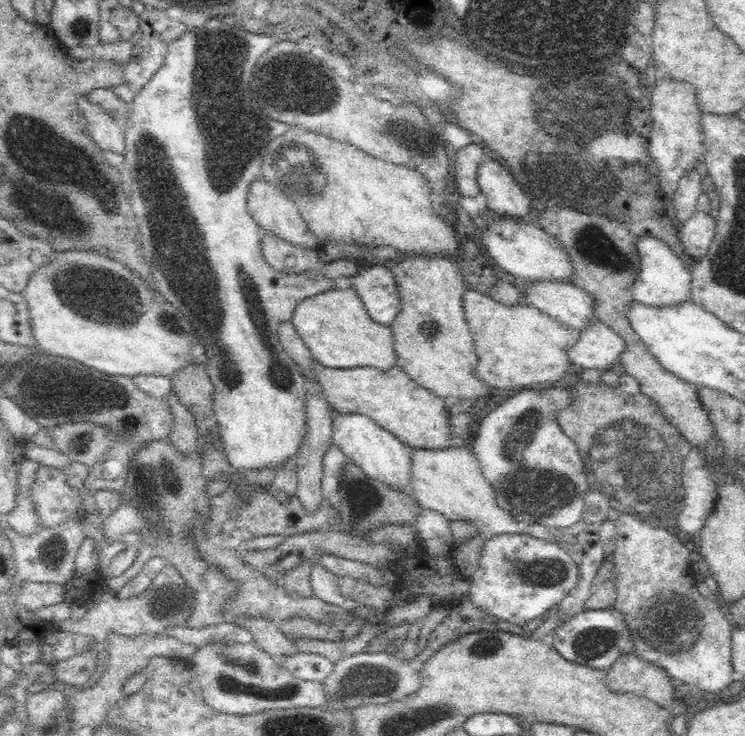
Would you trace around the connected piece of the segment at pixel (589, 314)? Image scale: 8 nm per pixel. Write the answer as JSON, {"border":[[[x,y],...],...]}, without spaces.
{"border":[[[536,280],[532,284],[534,286],[528,288],[528,298],[524,298],[524,304],[536,306],[552,320],[566,324],[576,332],[584,332],[588,326],[600,322],[592,296],[578,288],[574,282]]]}

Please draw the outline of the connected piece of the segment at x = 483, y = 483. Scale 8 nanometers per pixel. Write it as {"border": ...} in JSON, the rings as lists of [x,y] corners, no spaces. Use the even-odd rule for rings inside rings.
{"border":[[[452,446],[446,450],[416,450],[412,452],[412,496],[426,510],[436,510],[448,520],[472,522],[476,530],[488,538],[500,534],[526,534],[528,524],[516,522],[512,512],[504,510],[496,502],[496,490],[484,478],[482,468],[472,450],[466,446]]]}

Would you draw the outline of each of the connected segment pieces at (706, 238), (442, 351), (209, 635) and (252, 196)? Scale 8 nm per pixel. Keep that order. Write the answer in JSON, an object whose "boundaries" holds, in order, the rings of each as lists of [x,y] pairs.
{"boundaries":[[[[692,214],[678,232],[684,246],[684,254],[690,258],[704,258],[716,236],[716,218],[714,214]]],[[[406,256],[402,260],[374,262],[374,266],[384,266],[396,276],[402,308],[390,326],[394,332],[398,366],[420,386],[444,400],[450,400],[450,396],[458,400],[480,400],[496,394],[494,386],[474,374],[480,358],[462,308],[464,280],[456,260],[440,256]]],[[[218,622],[214,626],[202,626],[202,628],[188,628],[188,626],[170,626],[166,628],[168,636],[174,636],[176,640],[182,640],[188,646],[206,646],[216,642],[238,642],[238,644],[250,644],[254,638],[252,634],[242,628],[240,624],[224,624]]],[[[258,178],[250,186],[250,192],[248,192],[248,212],[250,212],[252,220],[256,222],[256,226],[262,228],[262,232],[274,234],[276,238],[288,242],[294,248],[308,248],[308,250],[318,250],[320,248],[316,236],[308,230],[306,222],[302,220],[296,204],[288,196],[284,196],[284,188],[276,188],[268,180],[264,180],[264,178]]]]}

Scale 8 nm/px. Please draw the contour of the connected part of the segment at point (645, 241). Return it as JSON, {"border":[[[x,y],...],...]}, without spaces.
{"border":[[[638,236],[636,248],[642,256],[642,266],[632,286],[634,302],[662,308],[662,306],[680,306],[680,302],[692,300],[692,268],[686,266],[686,262],[666,242],[660,242],[660,238],[652,236]]]}

